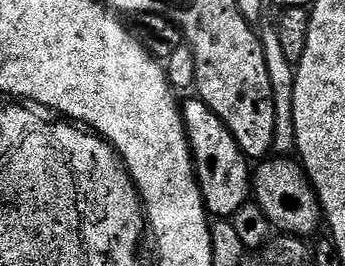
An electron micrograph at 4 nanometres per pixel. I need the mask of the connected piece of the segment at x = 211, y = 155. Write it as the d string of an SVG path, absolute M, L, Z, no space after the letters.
M200 98L192 99L186 104L184 101L181 117L185 123L185 132L189 136L189 148L193 152L193 168L197 171L197 185L201 187L201 197L205 203L205 210L213 218L236 217L236 212L248 200L249 203L251 200L251 161L249 157L243 154L243 150L239 150L239 142L235 142L231 130L227 130L227 126L223 126L220 118Z

